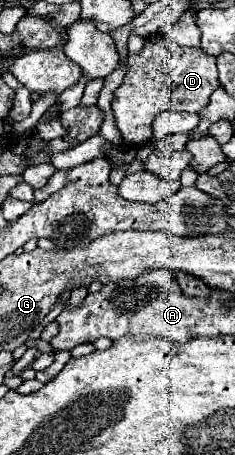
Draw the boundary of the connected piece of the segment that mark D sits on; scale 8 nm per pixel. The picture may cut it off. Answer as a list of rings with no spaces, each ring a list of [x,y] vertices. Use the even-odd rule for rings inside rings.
[[[166,35],[148,37],[142,51],[130,55],[128,63],[130,69],[124,75],[122,85],[114,91],[112,101],[116,127],[122,135],[122,145],[126,147],[136,149],[152,137],[152,121],[158,113],[168,109],[198,113],[218,89],[216,57],[202,53],[202,49],[180,47]]]

